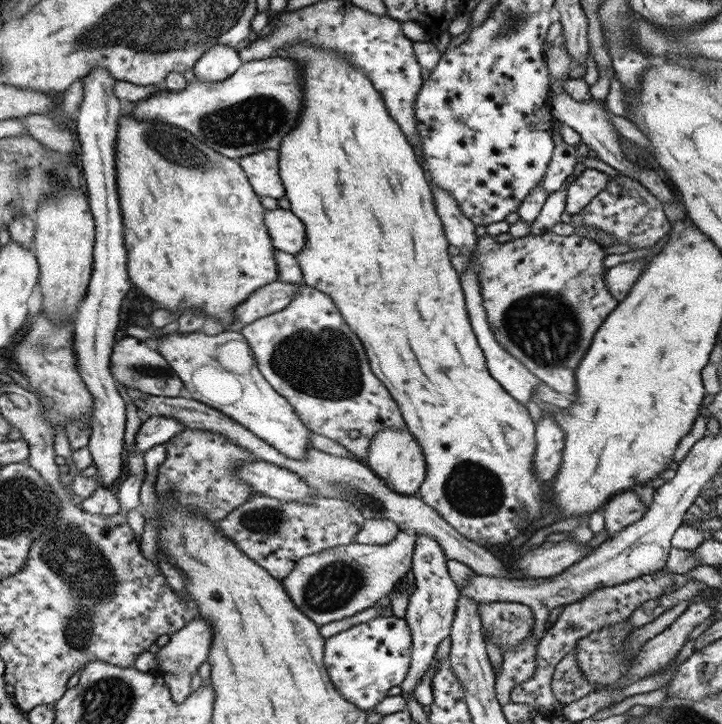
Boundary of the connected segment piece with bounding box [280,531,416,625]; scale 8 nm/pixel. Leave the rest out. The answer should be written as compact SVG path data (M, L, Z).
M399 531L395 538L386 544L350 543L345 546L326 548L297 560L291 571L285 577L281 577L281 586L287 592L289 600L294 603L295 608L316 625L351 616L375 605L377 601L391 594L396 582L411 570L415 538L415 534L411 532Z

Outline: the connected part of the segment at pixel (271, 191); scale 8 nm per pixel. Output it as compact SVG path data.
M265 149L234 158L258 197L267 196L277 201L284 196L284 188L278 175L279 154L275 149Z

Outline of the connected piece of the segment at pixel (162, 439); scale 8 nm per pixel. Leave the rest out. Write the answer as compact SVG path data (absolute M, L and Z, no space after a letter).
M159 416L144 418L136 431L132 446L142 455L152 446L165 444L170 438L180 434L184 428L178 421L171 418L165 419Z

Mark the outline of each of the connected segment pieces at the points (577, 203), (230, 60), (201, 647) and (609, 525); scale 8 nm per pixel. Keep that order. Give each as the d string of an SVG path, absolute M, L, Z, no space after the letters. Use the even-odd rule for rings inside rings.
M593 168L585 169L577 177L571 178L565 185L565 212L569 215L577 214L583 206L587 206L597 192L605 188L607 180L609 175Z
M215 44L205 50L193 66L193 76L201 81L217 82L229 78L241 66L233 47Z
M195 617L185 623L185 626L182 626L175 634L170 635L168 642L156 652L157 667L155 671L161 674L167 690L170 692L170 698L175 704L181 704L191 692L189 687L191 676L197 672L201 662L206 660L211 638L213 638L211 625L203 617Z
M625 490L609 498L601 507L604 527L607 531L605 539L610 540L617 532L624 530L625 526L637 522L645 514L645 510L645 505L633 490Z

